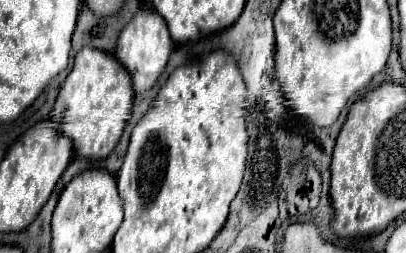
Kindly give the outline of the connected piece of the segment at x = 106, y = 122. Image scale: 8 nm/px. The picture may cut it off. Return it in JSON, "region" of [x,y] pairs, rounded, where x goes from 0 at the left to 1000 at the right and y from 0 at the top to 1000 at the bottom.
{"region":[[[207,182],[187,213],[177,285],[148,340],[123,474],[148,490],[148,522],[182,569],[182,601],[212,632],[261,625],[291,569],[325,443],[330,348],[320,292],[271,206]]]}

